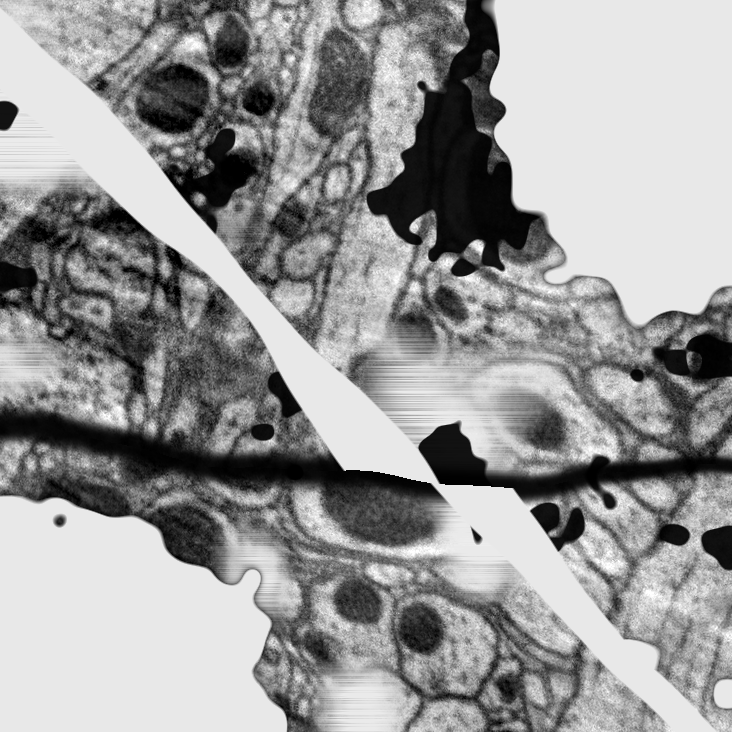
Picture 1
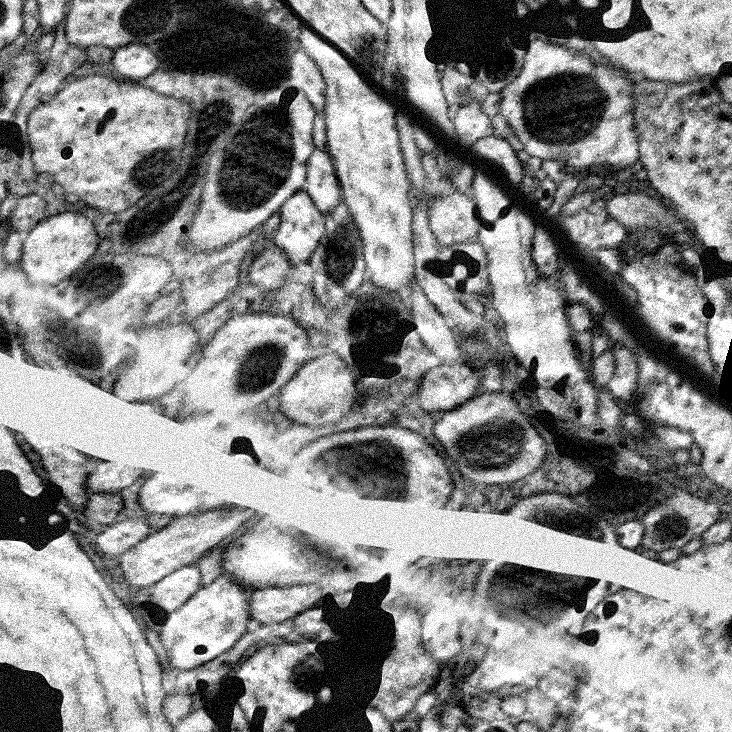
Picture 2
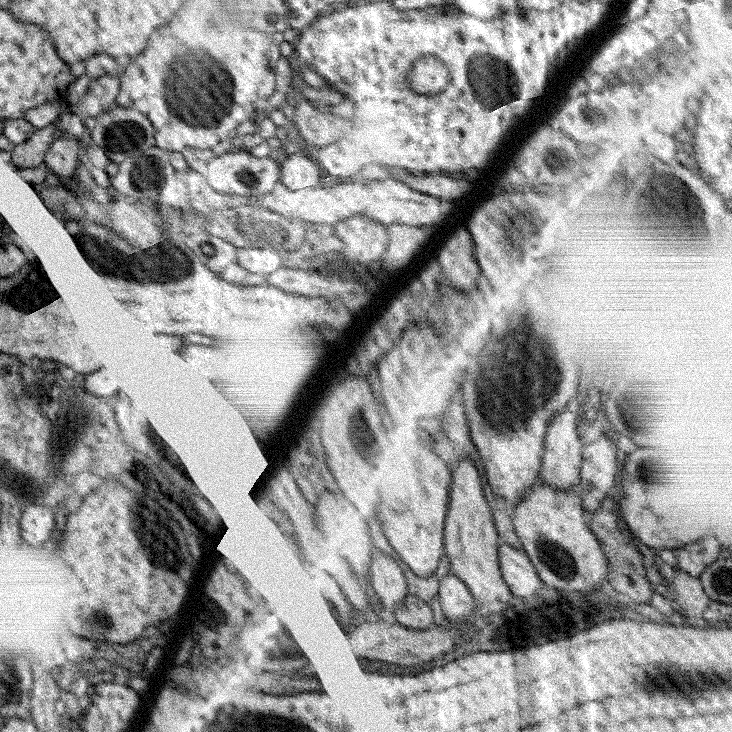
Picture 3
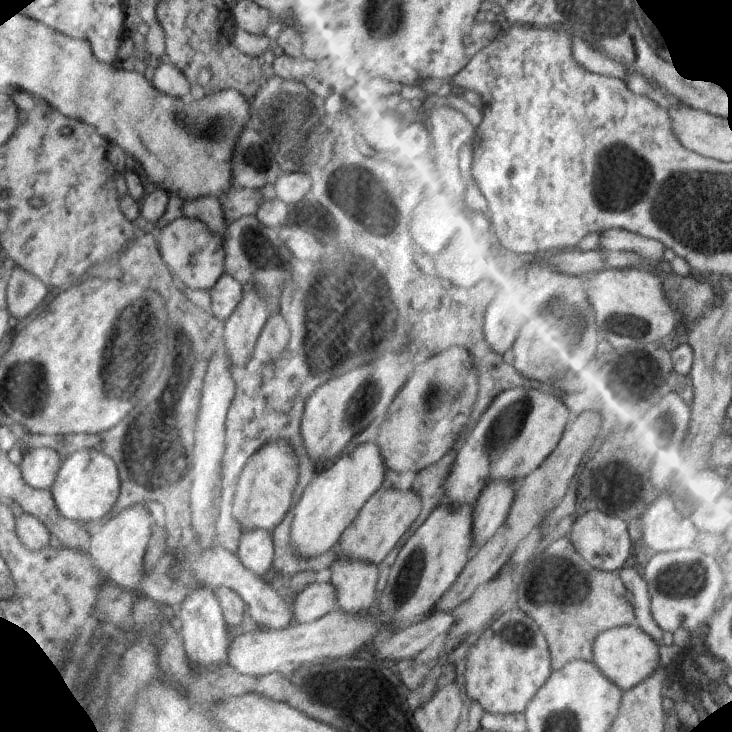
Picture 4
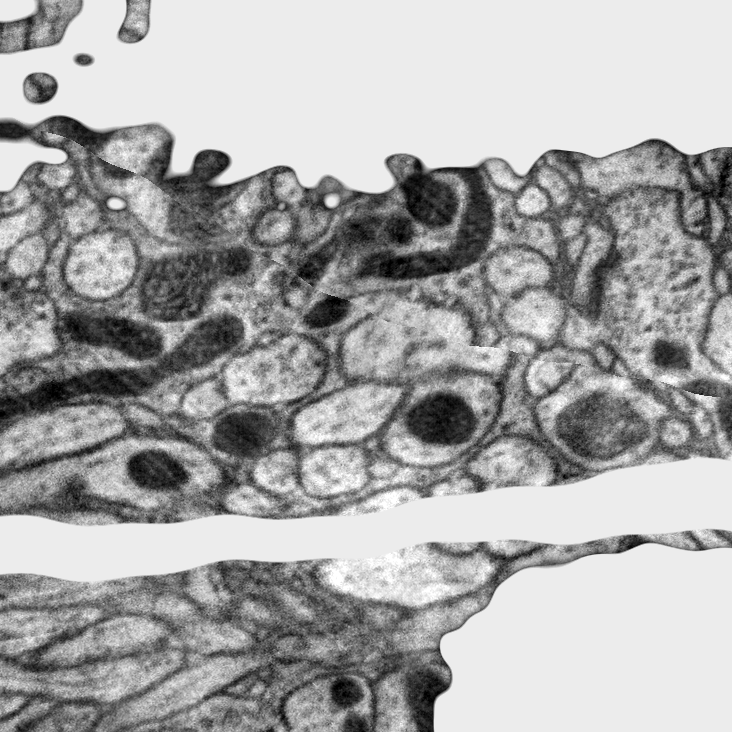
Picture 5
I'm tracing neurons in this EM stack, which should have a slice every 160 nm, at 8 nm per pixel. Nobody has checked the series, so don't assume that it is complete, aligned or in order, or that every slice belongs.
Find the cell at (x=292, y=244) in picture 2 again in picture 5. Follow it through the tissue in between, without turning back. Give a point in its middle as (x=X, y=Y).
(x=291, y=189)

